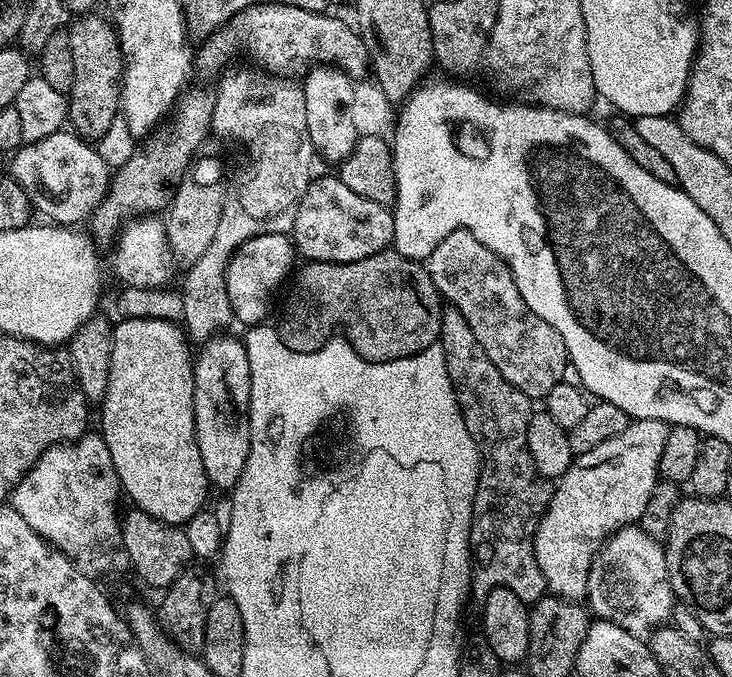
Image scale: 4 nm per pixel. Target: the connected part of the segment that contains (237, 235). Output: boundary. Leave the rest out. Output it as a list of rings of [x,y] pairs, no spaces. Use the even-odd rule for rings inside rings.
[[[259,70],[260,72],[228,72],[225,71],[219,77],[220,85],[214,88],[214,99],[216,105],[214,106],[214,114],[212,115],[212,132],[215,135],[220,135],[224,140],[233,140],[238,147],[244,151],[244,161],[240,164],[240,169],[236,173],[231,173],[230,179],[227,181],[224,190],[224,201],[222,202],[222,218],[218,218],[218,231],[214,233],[214,239],[210,241],[210,246],[206,246],[206,254],[202,254],[202,258],[198,258],[198,262],[194,262],[187,269],[188,272],[184,276],[184,293],[180,296],[180,312],[184,315],[182,319],[183,327],[186,329],[186,335],[193,345],[199,346],[205,340],[212,339],[213,336],[223,333],[224,328],[228,323],[233,323],[234,317],[232,314],[232,307],[230,306],[230,298],[228,297],[228,260],[238,250],[238,246],[242,246],[242,242],[246,242],[255,236],[262,234],[278,234],[283,232],[285,234],[291,233],[294,226],[294,218],[298,214],[298,206],[302,194],[306,194],[308,185],[313,179],[314,171],[312,172],[312,160],[314,161],[314,153],[310,142],[310,133],[306,126],[306,98],[304,97],[303,87],[299,83],[293,82],[291,79],[282,76],[273,76],[267,70]]]

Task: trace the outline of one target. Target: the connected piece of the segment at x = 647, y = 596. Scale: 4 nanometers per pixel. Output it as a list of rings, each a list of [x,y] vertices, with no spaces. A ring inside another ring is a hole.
[[[638,526],[620,528],[612,533],[590,566],[587,607],[599,619],[614,622],[635,636],[648,638],[671,617],[673,603],[663,543],[650,538],[650,534]]]

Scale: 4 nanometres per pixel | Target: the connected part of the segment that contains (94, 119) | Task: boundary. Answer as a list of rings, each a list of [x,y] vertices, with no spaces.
[[[80,14],[67,25],[70,51],[74,53],[74,86],[67,92],[69,123],[83,139],[99,140],[120,110],[120,85],[124,78],[124,55],[111,19]]]

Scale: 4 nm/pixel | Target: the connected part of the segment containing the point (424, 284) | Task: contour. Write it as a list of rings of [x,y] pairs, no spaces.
[[[385,250],[374,254],[370,258],[362,258],[358,262],[350,262],[349,264],[327,264],[321,260],[314,260],[303,265],[305,268],[300,273],[295,273],[294,279],[291,281],[292,289],[288,292],[288,297],[284,300],[284,305],[280,308],[280,321],[277,322],[274,328],[275,335],[280,337],[281,342],[290,350],[295,352],[313,352],[318,350],[325,341],[327,341],[335,332],[335,328],[344,328],[342,332],[343,339],[347,340],[353,350],[363,360],[373,360],[374,362],[382,362],[383,360],[397,360],[406,356],[413,356],[422,350],[426,350],[431,344],[437,343],[440,339],[440,327],[442,326],[442,297],[440,292],[434,286],[434,282],[430,278],[427,267],[419,260],[411,260],[402,254],[398,254],[395,250]]]

